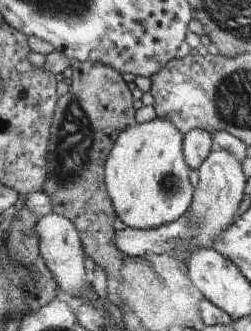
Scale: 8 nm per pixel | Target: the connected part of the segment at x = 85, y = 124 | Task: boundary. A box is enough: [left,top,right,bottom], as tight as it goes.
[44,61,137,283]

